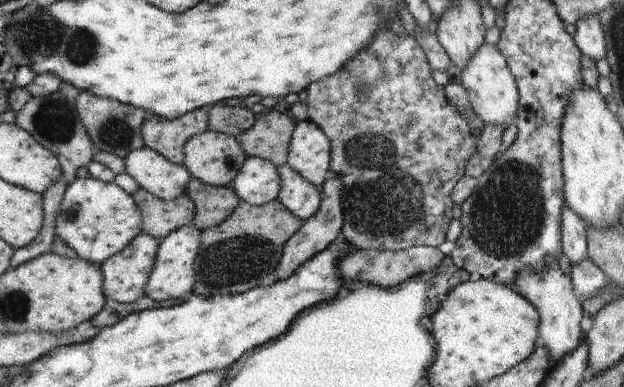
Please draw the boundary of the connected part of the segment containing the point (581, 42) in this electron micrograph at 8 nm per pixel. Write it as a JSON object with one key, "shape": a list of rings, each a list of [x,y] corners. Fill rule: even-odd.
{"shape":[[[585,17],[575,23],[575,27],[576,31],[572,38],[581,54],[595,63],[600,59],[606,58],[605,35],[597,17]]]}

